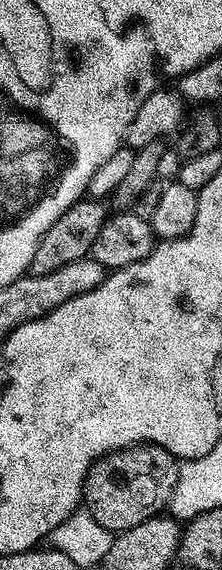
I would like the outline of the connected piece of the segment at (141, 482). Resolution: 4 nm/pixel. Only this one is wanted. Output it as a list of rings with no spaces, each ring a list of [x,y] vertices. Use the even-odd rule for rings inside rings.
[[[142,444],[131,446],[116,452],[110,452],[100,458],[89,470],[85,478],[84,505],[89,515],[98,522],[106,532],[120,532],[135,528],[135,524],[143,524],[143,520],[158,517],[168,507],[169,498],[177,483],[178,459],[158,446]]]

